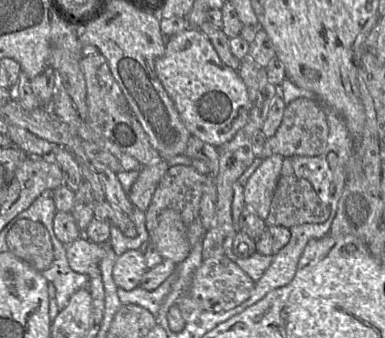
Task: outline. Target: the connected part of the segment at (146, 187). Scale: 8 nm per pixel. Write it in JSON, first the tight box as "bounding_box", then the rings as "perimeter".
{"bounding_box":[127,160,169,211],"perimeter":[[[166,160],[155,161],[142,166],[136,181],[127,193],[135,208],[142,211],[148,208],[152,195],[168,168],[169,164]]]}

